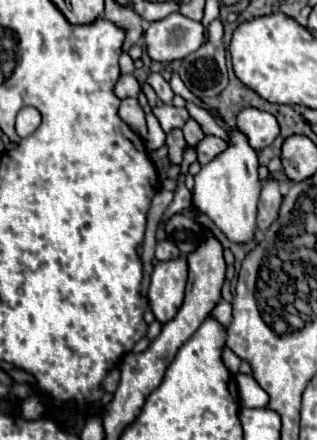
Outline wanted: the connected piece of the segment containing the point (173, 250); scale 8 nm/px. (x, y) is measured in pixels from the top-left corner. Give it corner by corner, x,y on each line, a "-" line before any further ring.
161,241
161,243
157,243
157,247
155,247
155,257
157,257
159,261
171,261
171,259
181,257
181,251
179,251
177,245
173,245
171,241

